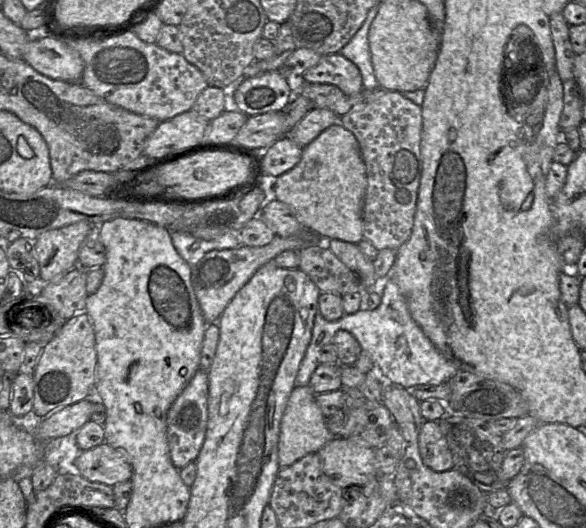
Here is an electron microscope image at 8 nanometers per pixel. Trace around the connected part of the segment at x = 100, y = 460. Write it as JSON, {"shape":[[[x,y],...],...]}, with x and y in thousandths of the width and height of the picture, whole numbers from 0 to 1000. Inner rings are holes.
{"shape":[[[179,835],[137,856],[123,877],[123,888],[152,911],[189,922],[225,903],[225,883],[218,866]]]}

